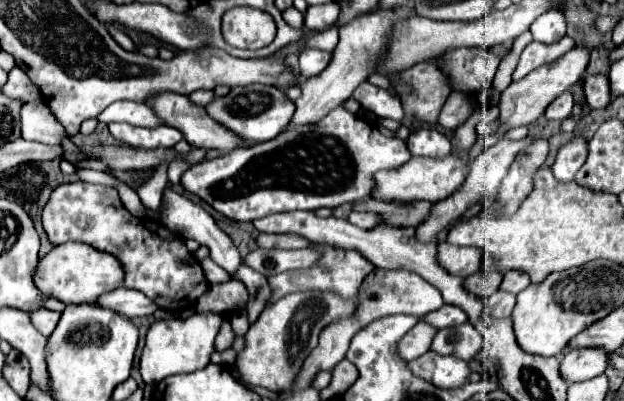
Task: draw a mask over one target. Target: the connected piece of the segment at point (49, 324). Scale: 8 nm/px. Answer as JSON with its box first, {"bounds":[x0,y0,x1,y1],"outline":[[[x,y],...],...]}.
{"bounds":[29,308,59,336],"outline":[[[37,308],[37,310],[33,310],[33,312],[29,312],[29,318],[31,318],[31,322],[33,322],[33,326],[43,334],[43,336],[49,336],[53,330],[55,330],[55,326],[57,326],[57,322],[59,322],[59,312],[53,312],[53,310],[47,310],[47,308]]]}

